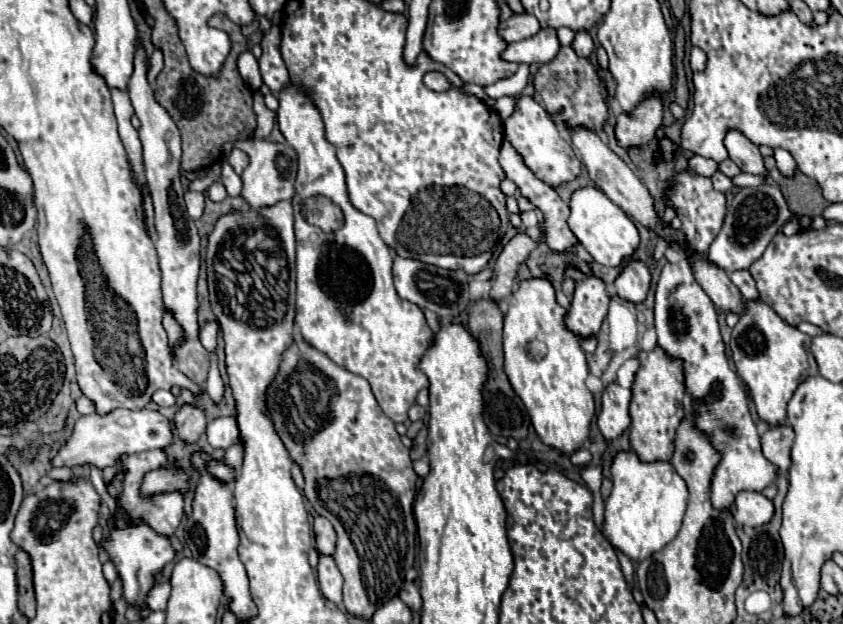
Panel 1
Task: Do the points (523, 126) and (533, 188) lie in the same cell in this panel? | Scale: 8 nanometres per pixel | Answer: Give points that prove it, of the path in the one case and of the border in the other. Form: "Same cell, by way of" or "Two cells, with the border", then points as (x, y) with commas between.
Two cells, with the border (505, 139), (509, 140), (510, 144), (522, 154), (526, 166), (542, 182), (545, 182), (548, 186), (555, 187)

